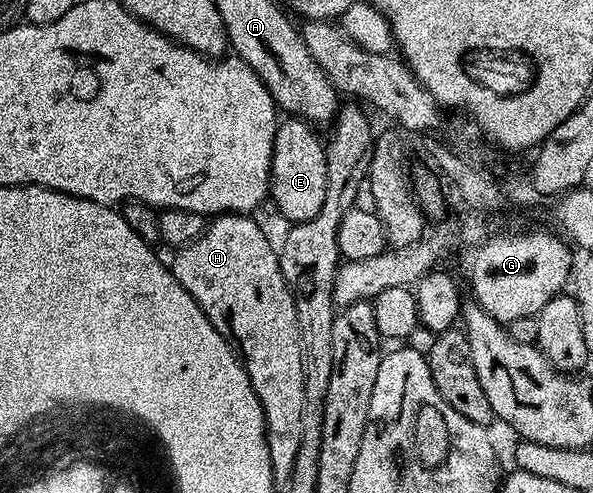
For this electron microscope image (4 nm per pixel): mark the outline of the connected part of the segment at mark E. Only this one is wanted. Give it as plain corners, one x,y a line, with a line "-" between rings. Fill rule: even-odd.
289,117
278,122
273,138
273,156
269,166
269,195
271,203
290,224
311,221
323,209
327,197
327,161
325,143
320,140
314,128
299,117
-
313,130
313,131
312,131

